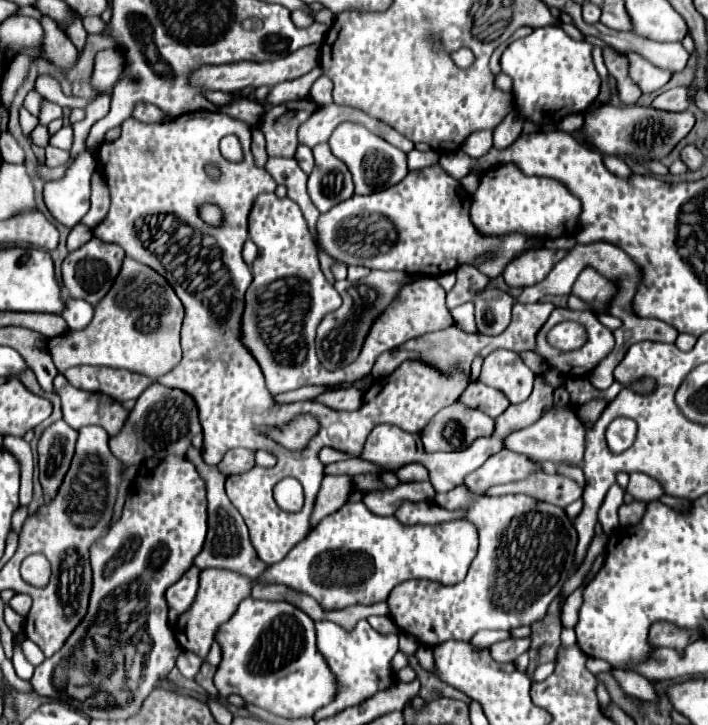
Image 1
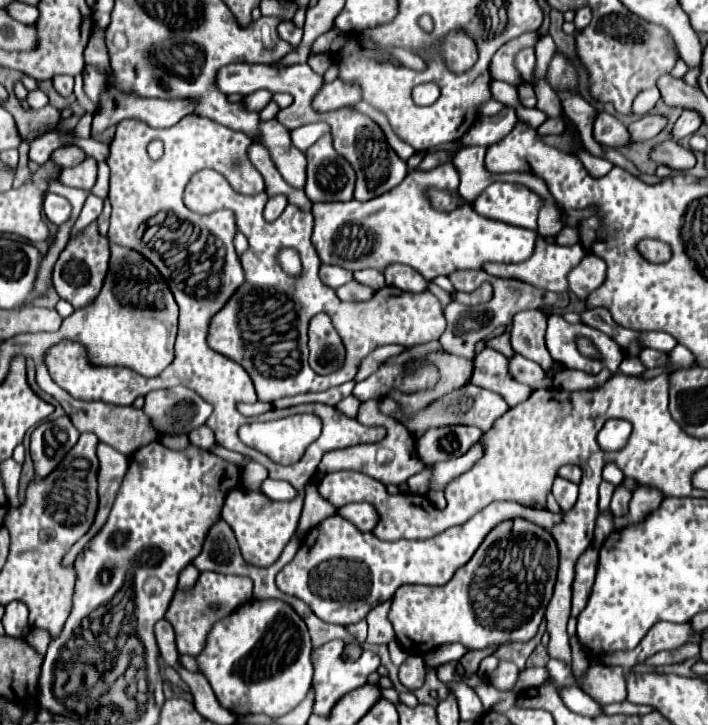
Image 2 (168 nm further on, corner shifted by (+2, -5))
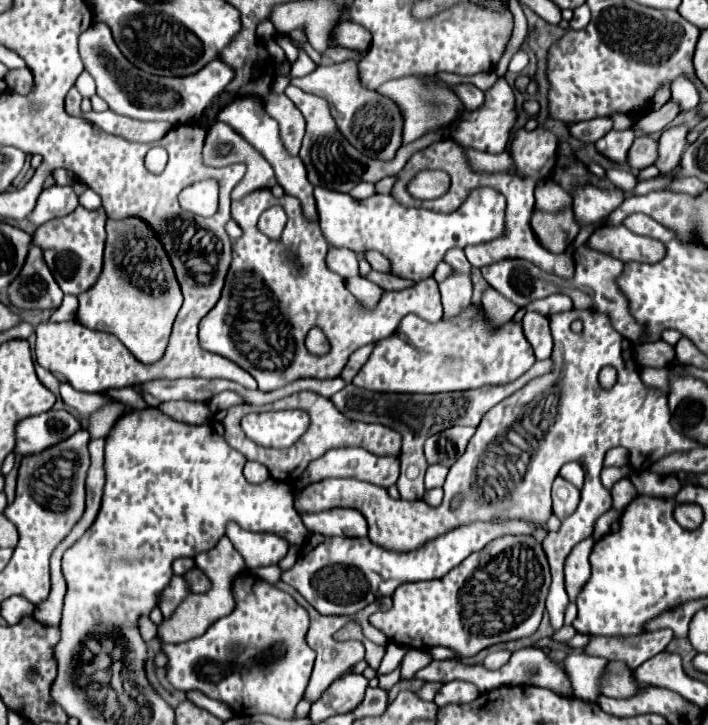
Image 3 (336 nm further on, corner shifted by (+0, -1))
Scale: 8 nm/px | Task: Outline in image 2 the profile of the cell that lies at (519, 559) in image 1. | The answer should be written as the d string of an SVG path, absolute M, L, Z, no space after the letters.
M525 518L503 520L445 586L401 586L395 592L389 612L395 638L403 652L415 656L427 656L451 642L481 650L489 644L531 640L553 596L557 568L559 548L549 530Z

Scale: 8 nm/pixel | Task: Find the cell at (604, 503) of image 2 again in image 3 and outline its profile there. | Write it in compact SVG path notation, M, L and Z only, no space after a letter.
M605 466L603 472L601 472L601 482L603 482L603 486L605 486L607 490L611 490L617 480L627 478L631 472L633 472L631 466L623 466L623 468L613 468L613 466L607 468L607 466Z

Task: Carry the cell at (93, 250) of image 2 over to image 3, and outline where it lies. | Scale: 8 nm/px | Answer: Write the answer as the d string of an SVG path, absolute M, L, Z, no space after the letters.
M77 206L71 214L45 222L33 234L33 244L39 248L43 246L43 258L65 294L79 296L81 292L89 290L99 278L103 266L105 220L107 216L103 208L87 210L83 206Z

